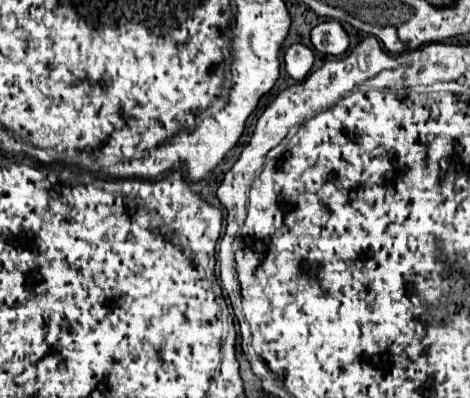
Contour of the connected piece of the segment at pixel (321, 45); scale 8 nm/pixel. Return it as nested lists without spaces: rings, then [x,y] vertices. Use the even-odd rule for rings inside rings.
[[[325,21],[311,29],[313,49],[325,55],[343,55],[349,47],[349,37],[337,21]]]

